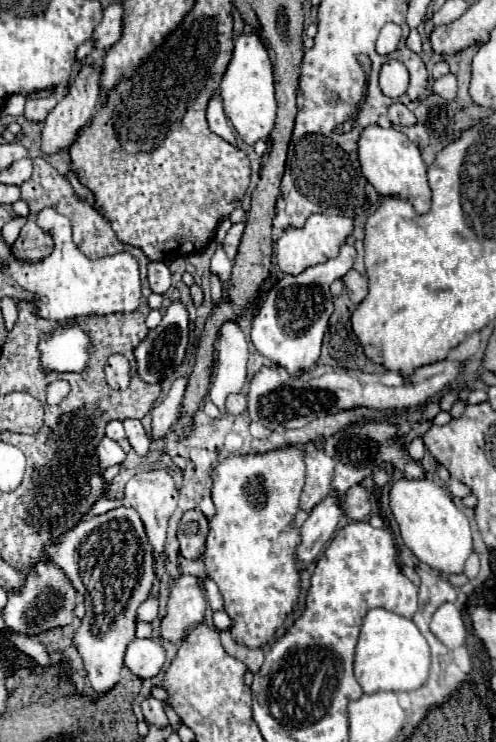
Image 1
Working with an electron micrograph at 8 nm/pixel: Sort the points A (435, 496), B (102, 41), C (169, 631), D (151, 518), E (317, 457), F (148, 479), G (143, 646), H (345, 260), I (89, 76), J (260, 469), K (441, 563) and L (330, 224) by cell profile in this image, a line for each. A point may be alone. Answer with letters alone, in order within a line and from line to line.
A K
B
C
D F
E
G
H
I
J
L

